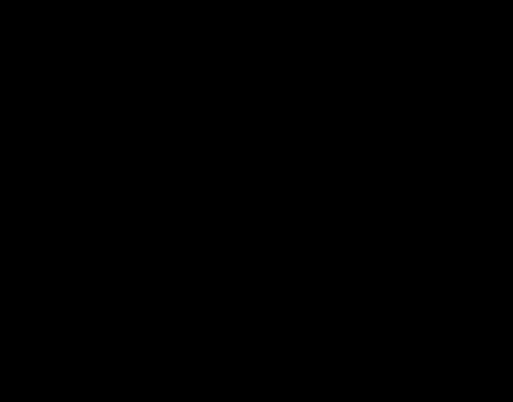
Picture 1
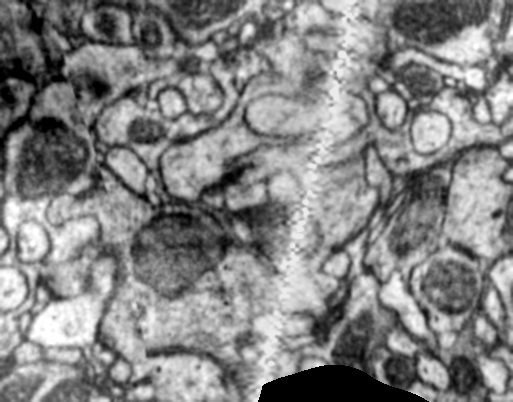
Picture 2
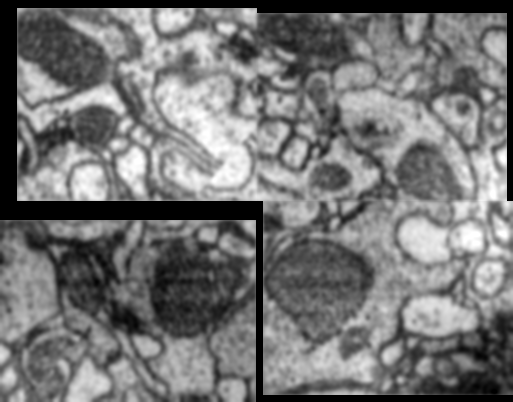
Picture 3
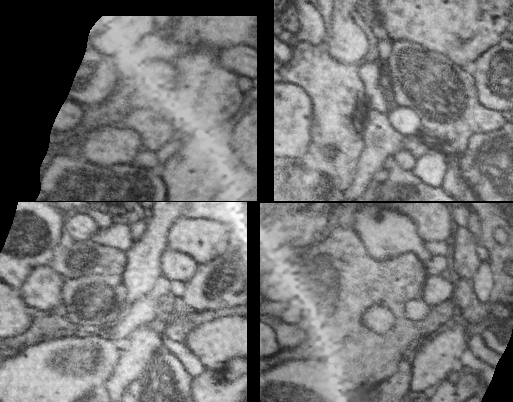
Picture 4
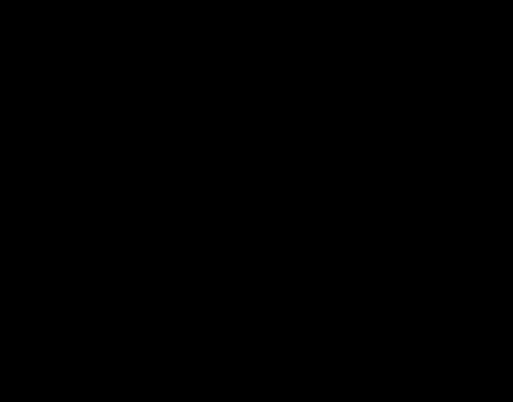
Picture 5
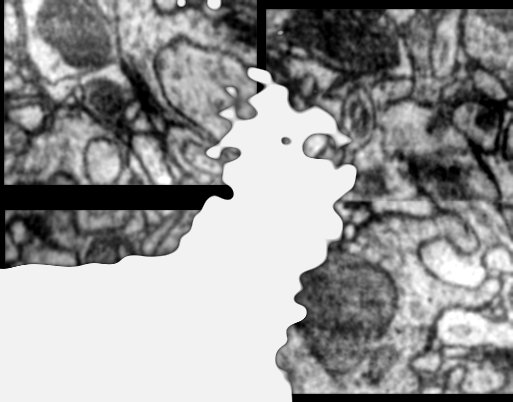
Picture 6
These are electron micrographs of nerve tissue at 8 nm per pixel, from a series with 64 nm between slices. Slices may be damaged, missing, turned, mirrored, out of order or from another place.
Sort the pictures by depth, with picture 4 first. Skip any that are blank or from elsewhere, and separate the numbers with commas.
4, 2, 3, 6

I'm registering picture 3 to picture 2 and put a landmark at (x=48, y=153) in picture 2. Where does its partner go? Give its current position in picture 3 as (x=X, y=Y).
(x=431, y=166)

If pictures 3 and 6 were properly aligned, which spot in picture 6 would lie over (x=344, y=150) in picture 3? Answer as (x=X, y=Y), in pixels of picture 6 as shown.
(x=372, y=157)

